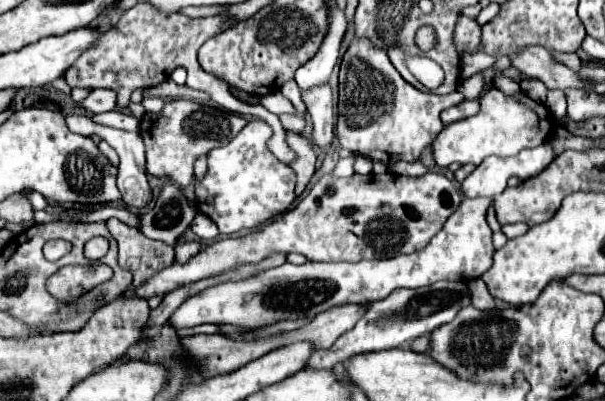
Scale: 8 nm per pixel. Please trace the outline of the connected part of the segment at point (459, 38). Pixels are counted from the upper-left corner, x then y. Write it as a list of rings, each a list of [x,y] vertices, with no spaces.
[[[459,16],[453,32],[453,44],[459,54],[475,54],[481,50],[481,26],[473,18]]]

